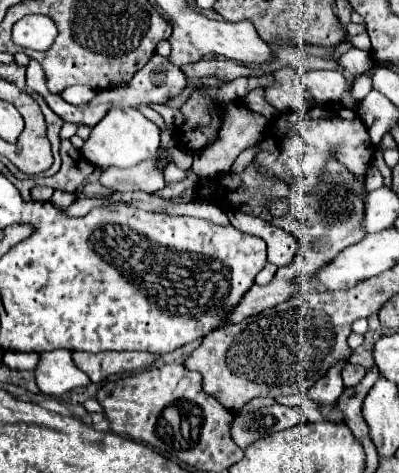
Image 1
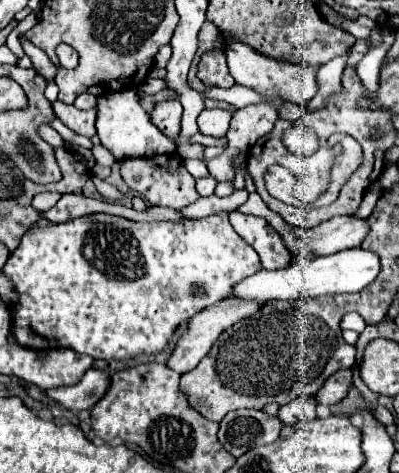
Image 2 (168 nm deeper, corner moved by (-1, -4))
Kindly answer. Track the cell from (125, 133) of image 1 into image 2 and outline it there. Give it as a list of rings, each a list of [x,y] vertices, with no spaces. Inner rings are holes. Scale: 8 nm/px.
[[[125,89],[117,93],[109,93],[99,97],[97,105],[97,135],[101,145],[117,159],[137,159],[137,157],[155,157],[167,155],[175,151],[175,143],[171,143],[149,119],[143,107],[137,101],[135,89]]]

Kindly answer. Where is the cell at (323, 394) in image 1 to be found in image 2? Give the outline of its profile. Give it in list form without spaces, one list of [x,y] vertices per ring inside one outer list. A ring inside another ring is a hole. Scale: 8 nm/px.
[[[293,399],[291,403],[283,405],[277,413],[277,417],[283,421],[283,425],[293,425],[293,423],[299,423],[299,421],[313,421],[317,415],[315,415],[315,409],[317,409],[317,399]]]

